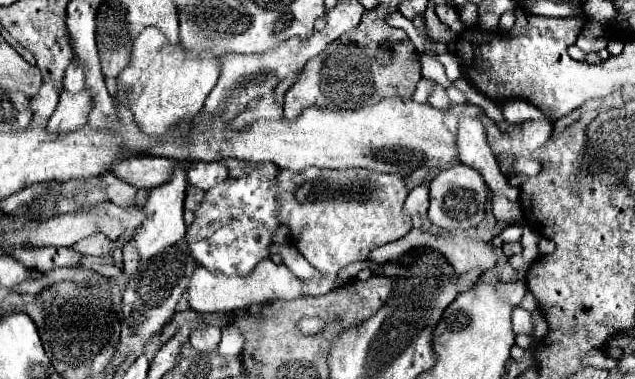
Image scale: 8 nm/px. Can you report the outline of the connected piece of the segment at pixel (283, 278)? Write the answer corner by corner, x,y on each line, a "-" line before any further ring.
265,258
255,266
247,276
225,276
221,272
211,272
199,266
189,284
189,306
201,314
207,312
231,312
241,310
251,304
263,304
271,300
293,300
303,296
303,280
293,276
285,264
275,264
271,258

